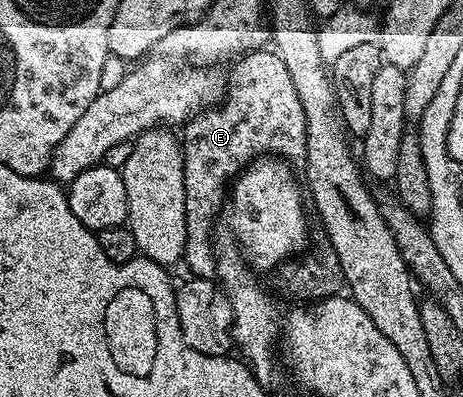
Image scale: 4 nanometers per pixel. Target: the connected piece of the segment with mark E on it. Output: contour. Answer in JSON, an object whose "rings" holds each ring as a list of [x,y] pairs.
{"rings":[[[273,49],[247,51],[236,62],[224,79],[226,100],[219,107],[211,105],[199,111],[180,131],[186,194],[184,264],[194,277],[215,274],[212,232],[234,180],[255,159],[277,157],[282,161],[302,161],[306,157],[304,107],[278,52]]]}

